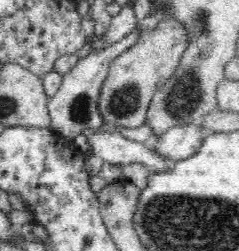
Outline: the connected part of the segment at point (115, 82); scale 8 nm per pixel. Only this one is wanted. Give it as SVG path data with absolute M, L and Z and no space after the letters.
M171 16L161 18L154 29L142 31L135 45L115 57L109 65L99 95L99 112L103 116L104 125L112 128L143 125L156 89L175 73L185 46L186 33L180 22Z

